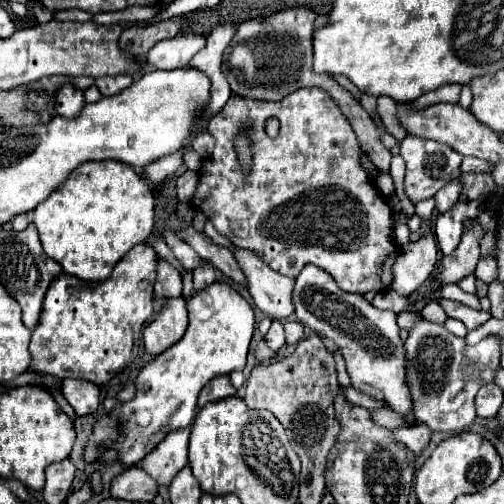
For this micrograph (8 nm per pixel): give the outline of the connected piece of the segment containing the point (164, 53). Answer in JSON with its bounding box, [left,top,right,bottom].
[145,33,205,71]

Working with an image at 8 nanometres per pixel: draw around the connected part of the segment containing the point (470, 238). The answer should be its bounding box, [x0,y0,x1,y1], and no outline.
[437,219,485,285]

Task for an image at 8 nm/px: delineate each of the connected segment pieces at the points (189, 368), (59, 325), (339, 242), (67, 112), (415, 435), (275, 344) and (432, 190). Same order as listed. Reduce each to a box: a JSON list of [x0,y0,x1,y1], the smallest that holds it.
[[85,283,255,465],[29,243,157,385],[193,87,399,293],[57,85,85,119],[391,425,431,453],[265,319,285,353],[401,137,461,203]]

